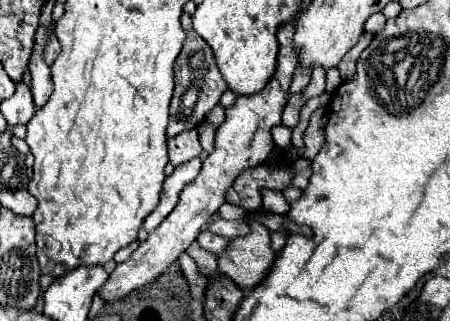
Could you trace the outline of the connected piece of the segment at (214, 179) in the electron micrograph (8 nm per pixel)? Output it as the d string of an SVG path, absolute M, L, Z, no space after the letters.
M288 23L282 29L278 29L280 53L278 53L278 65L276 65L274 77L262 91L258 91L250 97L238 97L236 103L226 111L226 121L216 131L214 151L202 163L198 177L182 189L180 201L174 207L174 211L148 235L148 239L144 243L140 243L140 247L130 255L128 261L120 263L114 269L114 273L108 277L108 281L98 289L98 295L106 303L114 303L118 299L128 297L132 291L156 281L172 263L176 263L178 257L190 247L190 243L204 229L208 219L220 209L222 203L226 203L226 193L232 187L234 179L244 169L262 165L264 159L268 157L268 153L274 149L270 129L280 123L280 115L286 105L286 91L292 83L292 75L298 65L298 59L296 59L298 51L294 51L294 47L292 47L294 45L292 35L294 35L294 23Z

